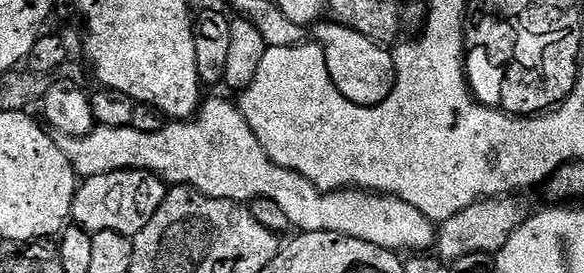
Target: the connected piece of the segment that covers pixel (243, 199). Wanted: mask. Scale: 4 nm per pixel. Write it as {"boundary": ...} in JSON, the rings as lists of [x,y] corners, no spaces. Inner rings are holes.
{"boundary":[[[206,97],[198,111],[188,120],[173,120],[159,132],[139,132],[132,126],[123,128],[107,128],[97,126],[89,134],[76,138],[70,134],[62,134],[57,138],[57,147],[67,156],[73,165],[73,171],[82,179],[91,176],[103,176],[116,170],[149,170],[158,174],[162,180],[173,186],[189,186],[193,190],[203,192],[209,198],[222,198],[232,202],[248,204],[257,198],[275,200],[279,208],[287,216],[290,227],[297,232],[335,232],[346,234],[355,240],[367,240],[367,244],[375,244],[384,250],[402,252],[425,252],[434,245],[435,224],[419,208],[407,204],[392,194],[366,192],[356,188],[330,190],[328,192],[315,188],[311,180],[307,180],[299,172],[283,168],[272,162],[255,132],[247,124],[240,109],[233,106],[225,98]]]}

